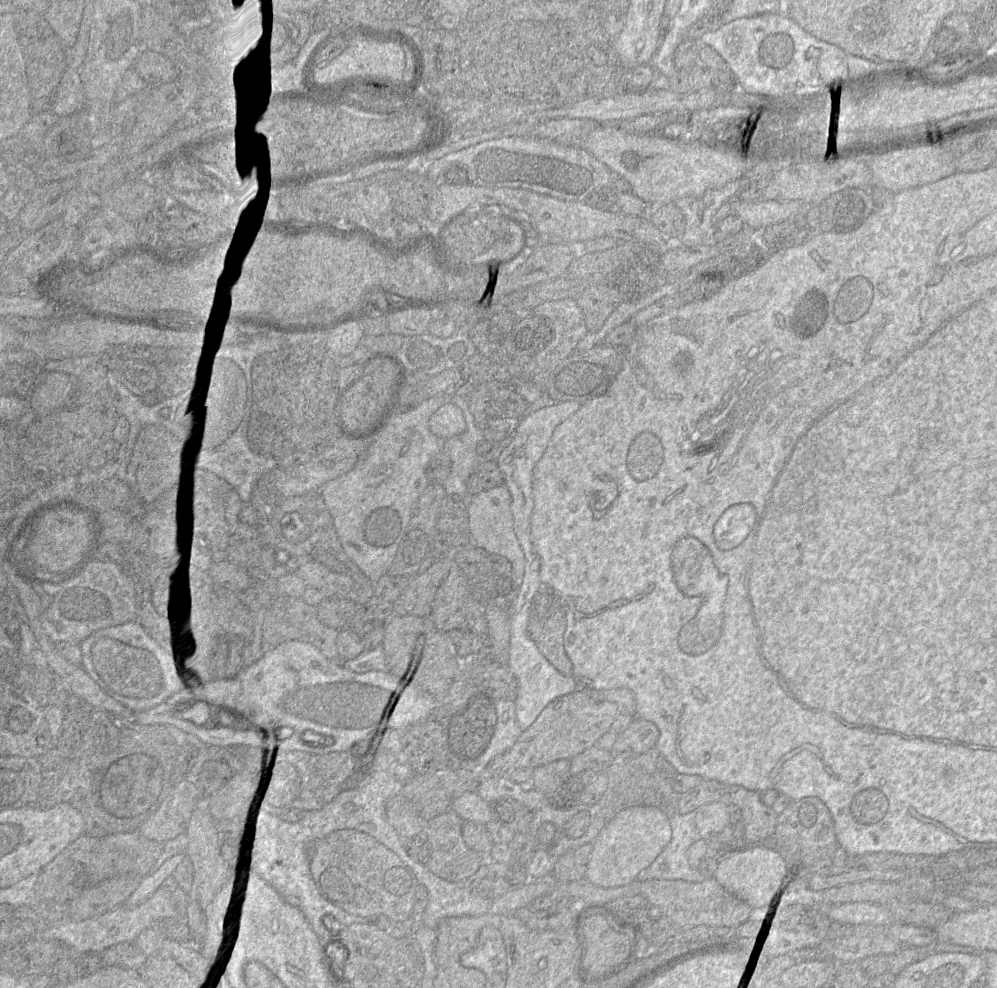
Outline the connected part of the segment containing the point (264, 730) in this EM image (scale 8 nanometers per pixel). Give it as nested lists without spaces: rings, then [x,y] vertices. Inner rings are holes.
[[[292,640],[284,642],[244,668],[232,679],[212,677],[185,681],[174,694],[162,703],[135,712],[135,721],[141,724],[173,725],[194,735],[207,746],[228,747],[237,744],[255,744],[274,748],[290,748],[314,754],[350,751],[358,740],[390,728],[410,728],[430,718],[437,702],[420,684],[388,671],[352,672],[328,659],[314,645]],[[220,704],[236,707],[246,714],[243,722],[223,717]]]

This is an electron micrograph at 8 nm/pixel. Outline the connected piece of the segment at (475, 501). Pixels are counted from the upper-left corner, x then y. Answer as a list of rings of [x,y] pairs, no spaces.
[[[501,485],[470,497],[468,523],[471,543],[490,555],[500,555],[509,560],[513,568],[515,582],[520,584],[524,577],[525,555],[514,531],[511,511],[511,494],[506,485]]]

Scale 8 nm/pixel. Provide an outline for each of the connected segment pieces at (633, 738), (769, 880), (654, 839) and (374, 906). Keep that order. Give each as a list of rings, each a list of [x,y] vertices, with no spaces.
[[[633,718],[630,726],[618,734],[612,752],[648,753],[654,752],[659,738],[659,730],[650,721]]]
[[[772,842],[755,844],[750,850],[725,856],[719,863],[715,880],[751,908],[765,907],[788,887],[788,863]]]
[[[637,806],[620,812],[599,833],[592,843],[585,878],[602,888],[619,888],[635,882],[639,874],[650,867],[672,839],[672,828],[669,817],[654,806]]]
[[[355,829],[337,830],[309,845],[310,871],[321,894],[347,913],[371,917],[384,915],[393,923],[413,916],[416,888],[420,884],[413,870],[397,854],[372,836]]]

